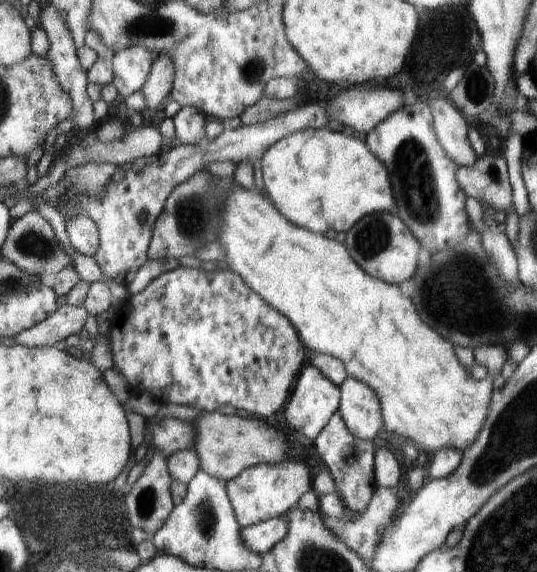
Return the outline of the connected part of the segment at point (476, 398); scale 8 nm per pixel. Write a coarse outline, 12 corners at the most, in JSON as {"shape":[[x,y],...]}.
{"shape":[[228,188],[228,266],[376,393],[385,434],[467,450],[470,378],[398,285]]}

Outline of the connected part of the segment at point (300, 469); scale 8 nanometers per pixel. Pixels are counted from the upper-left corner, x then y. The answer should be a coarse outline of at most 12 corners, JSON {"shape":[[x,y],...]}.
{"shape":[[304,459],[225,483],[241,528],[284,515],[311,490]]}

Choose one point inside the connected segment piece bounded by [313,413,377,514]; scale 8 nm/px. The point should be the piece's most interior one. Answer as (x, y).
(350, 461)

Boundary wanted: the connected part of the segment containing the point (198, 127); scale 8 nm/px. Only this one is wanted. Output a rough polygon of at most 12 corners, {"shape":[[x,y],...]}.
{"shape":[[194,106],[172,117],[175,136],[185,145],[205,137],[206,118]]}

